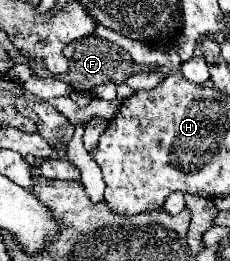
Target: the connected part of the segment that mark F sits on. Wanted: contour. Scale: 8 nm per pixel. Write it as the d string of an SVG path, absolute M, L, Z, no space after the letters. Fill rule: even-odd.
M84 37L78 41L72 41L70 45L66 45L66 59L70 61L70 71L68 75L64 75L62 79L74 87L80 93L88 93L98 85L104 85L108 81L114 81L116 85L124 83L130 75L132 75L132 59L126 51L122 51L118 45L100 39L100 37Z

